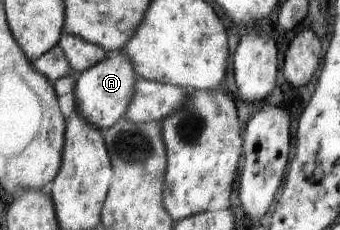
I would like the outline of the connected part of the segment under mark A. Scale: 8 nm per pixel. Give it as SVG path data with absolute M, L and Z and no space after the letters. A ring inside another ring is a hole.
M114 52L94 67L77 74L73 99L79 115L100 132L105 132L116 120L125 116L132 98L136 74L123 52Z

